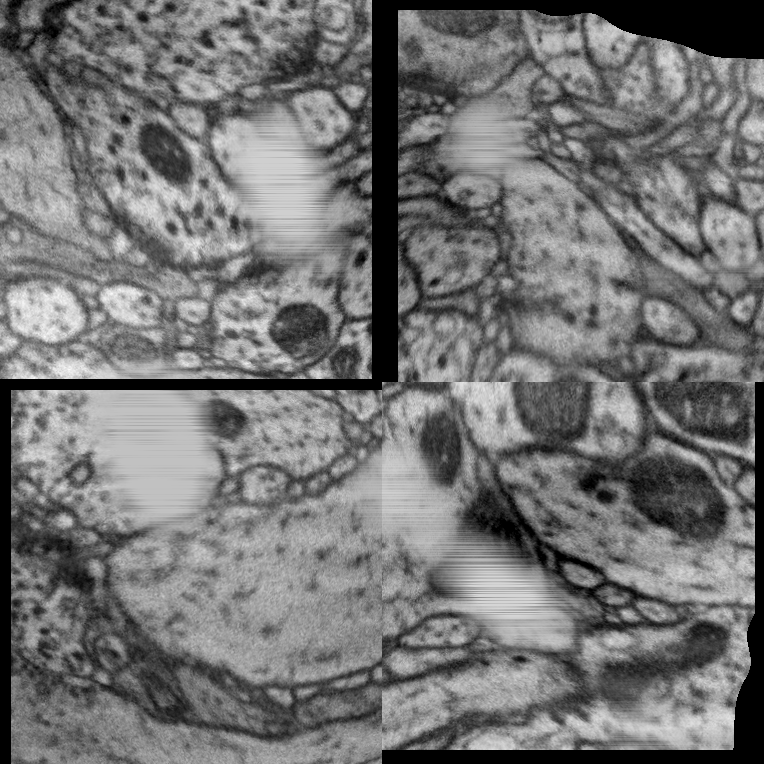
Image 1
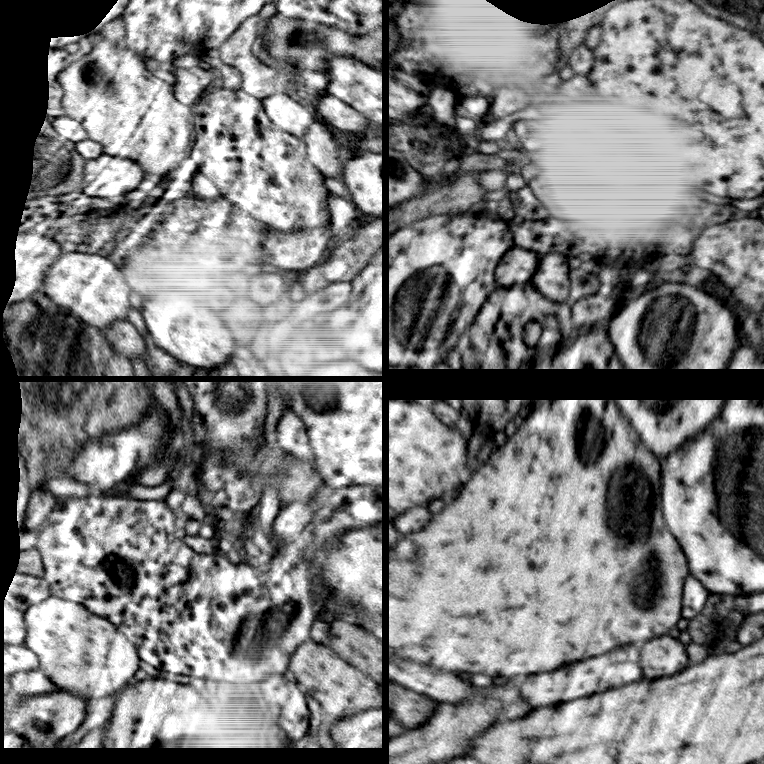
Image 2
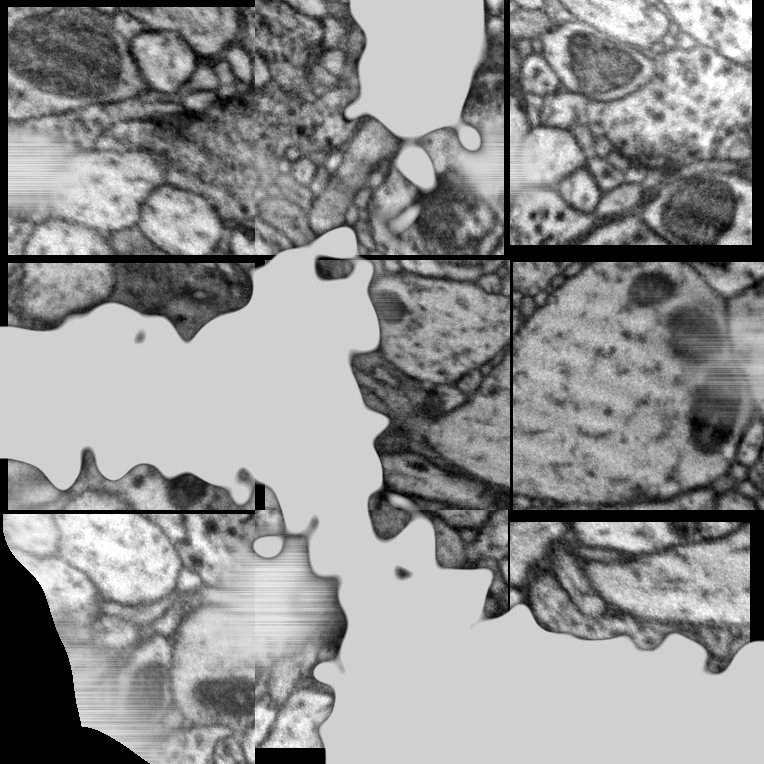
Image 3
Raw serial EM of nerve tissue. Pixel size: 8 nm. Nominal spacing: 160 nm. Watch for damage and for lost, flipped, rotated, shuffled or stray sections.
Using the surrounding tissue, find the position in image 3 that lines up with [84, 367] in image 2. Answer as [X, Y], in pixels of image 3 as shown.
[166, 286]

